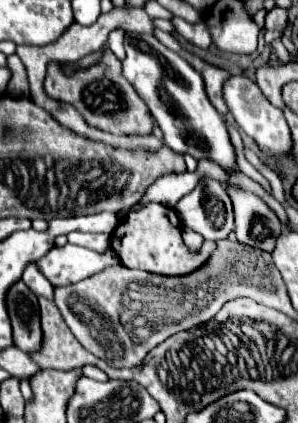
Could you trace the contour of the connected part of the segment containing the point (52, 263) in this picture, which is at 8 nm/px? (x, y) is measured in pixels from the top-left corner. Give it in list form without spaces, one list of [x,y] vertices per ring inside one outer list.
[[[67,243],[65,247],[49,249],[49,253],[45,253],[41,261],[37,261],[37,267],[53,287],[59,287],[59,285],[73,285],[117,263],[119,259],[113,251],[107,251],[101,255],[91,249],[83,249]]]

